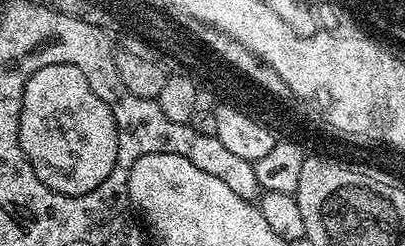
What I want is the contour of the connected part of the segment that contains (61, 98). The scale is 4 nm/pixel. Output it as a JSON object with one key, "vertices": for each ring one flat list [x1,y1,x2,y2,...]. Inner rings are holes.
{"vertices":[[52,62,27,80,17,127,19,144,35,176,55,192,67,196,91,192,115,168,119,152,115,116,107,103,91,92,87,76,75,64]]}

